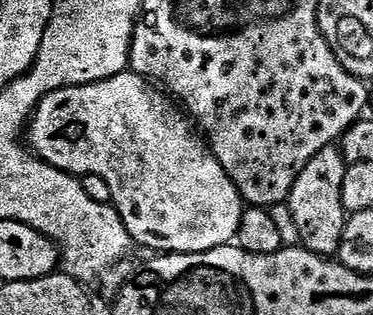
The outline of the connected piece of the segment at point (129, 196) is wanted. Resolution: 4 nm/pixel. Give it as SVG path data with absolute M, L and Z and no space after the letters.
M127 71L91 85L73 85L67 89L58 89L55 93L49 93L47 97L43 97L38 108L35 109L33 117L28 122L28 145L41 161L46 161L60 171L75 174L79 178L100 175L112 191L114 196L112 204L118 210L120 219L135 246L143 245L146 249L158 249L154 251L162 255L168 253L203 253L221 245L229 245L237 238L244 212L244 202L238 193L238 188L234 186L232 179L224 171L224 167L214 157L214 152L210 150L209 144L196 132L195 126L188 120L187 114L153 80L141 77L136 72Z

